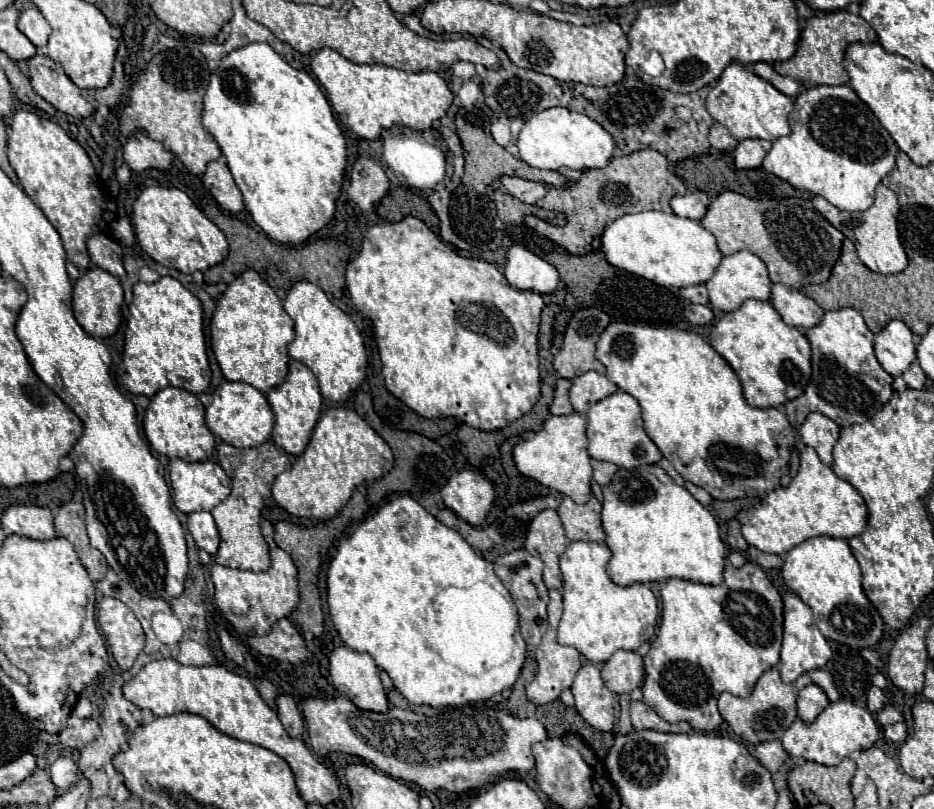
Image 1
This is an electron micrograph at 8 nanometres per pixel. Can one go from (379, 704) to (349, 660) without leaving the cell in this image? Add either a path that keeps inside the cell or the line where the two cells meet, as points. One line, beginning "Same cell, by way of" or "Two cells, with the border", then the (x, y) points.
Same cell, by way of (370, 702)

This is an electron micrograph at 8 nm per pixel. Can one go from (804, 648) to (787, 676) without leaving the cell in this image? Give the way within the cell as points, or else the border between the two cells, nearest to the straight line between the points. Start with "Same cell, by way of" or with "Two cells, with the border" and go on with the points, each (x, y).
Same cell, by way of (785, 672)

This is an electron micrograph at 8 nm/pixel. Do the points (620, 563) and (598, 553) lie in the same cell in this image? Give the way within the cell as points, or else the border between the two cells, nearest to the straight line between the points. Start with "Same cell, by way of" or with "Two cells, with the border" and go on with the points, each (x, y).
Two cells, with the border (606, 542), (607, 547), (609, 547), (612, 553), (611, 560), (606, 566), (609, 577), (617, 585), (631, 586), (633, 583), (649, 585)

